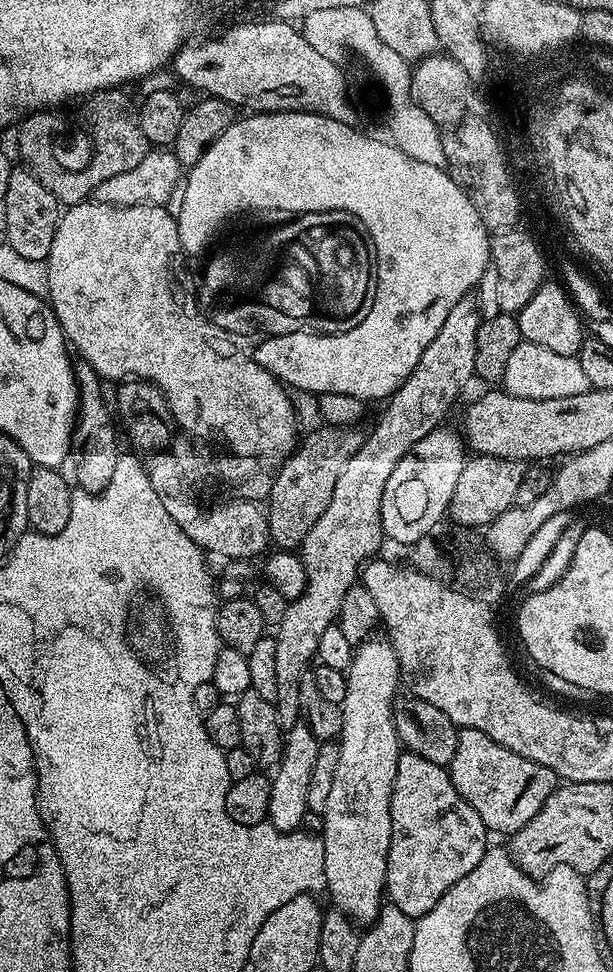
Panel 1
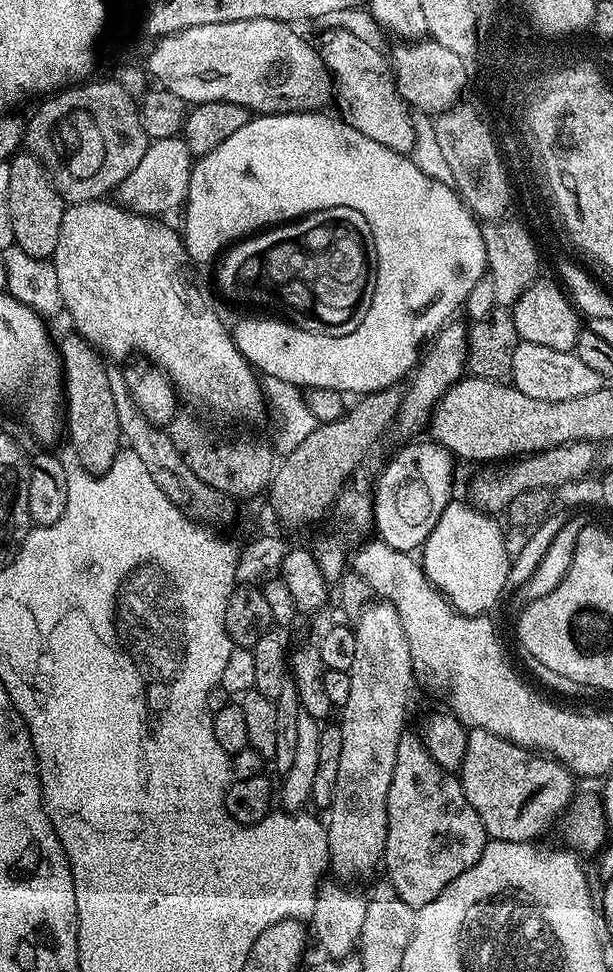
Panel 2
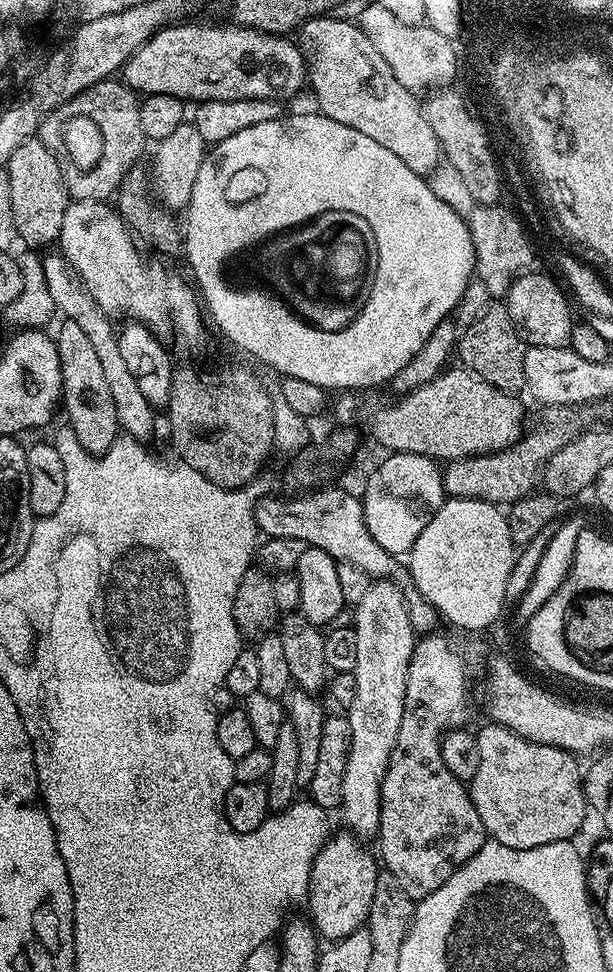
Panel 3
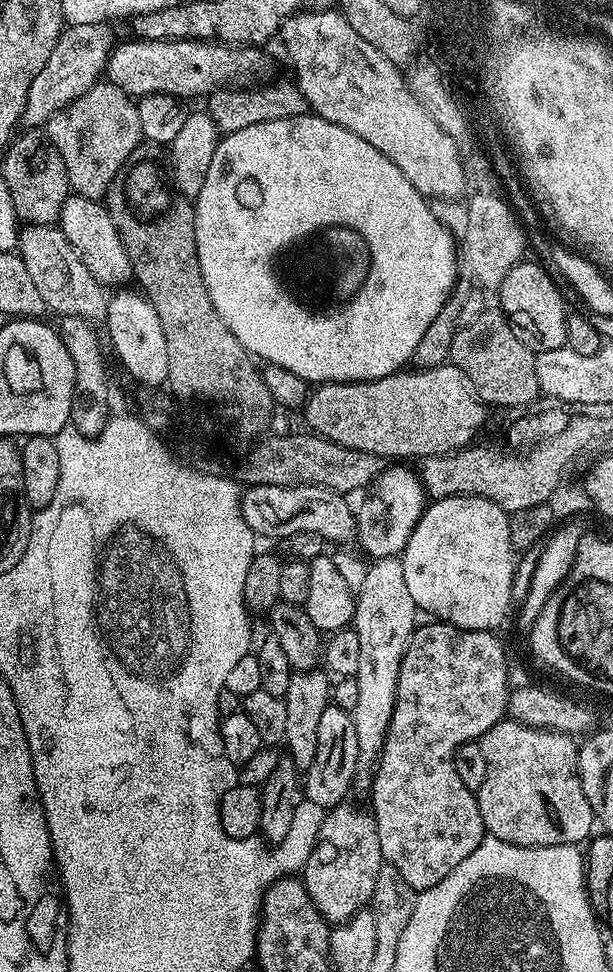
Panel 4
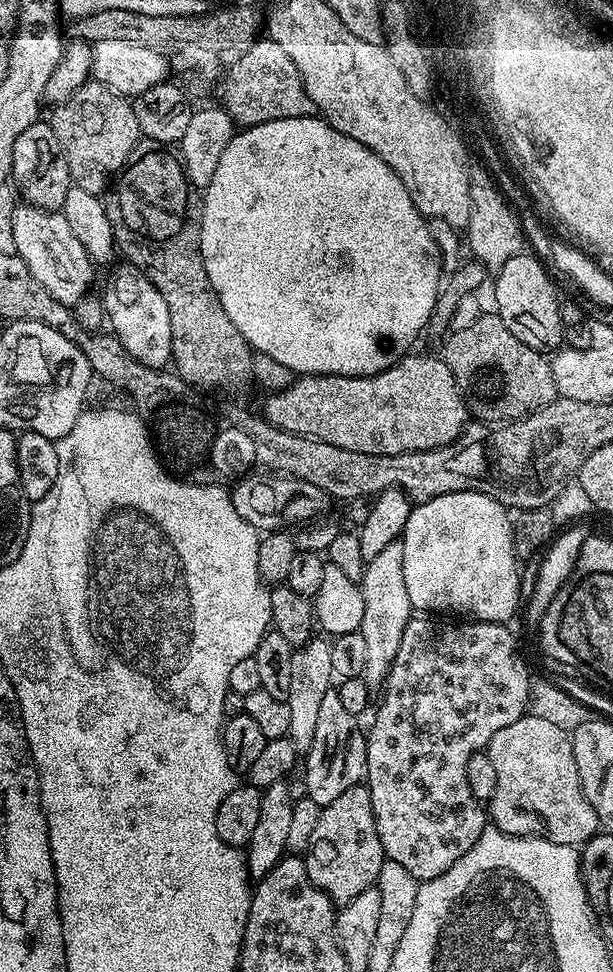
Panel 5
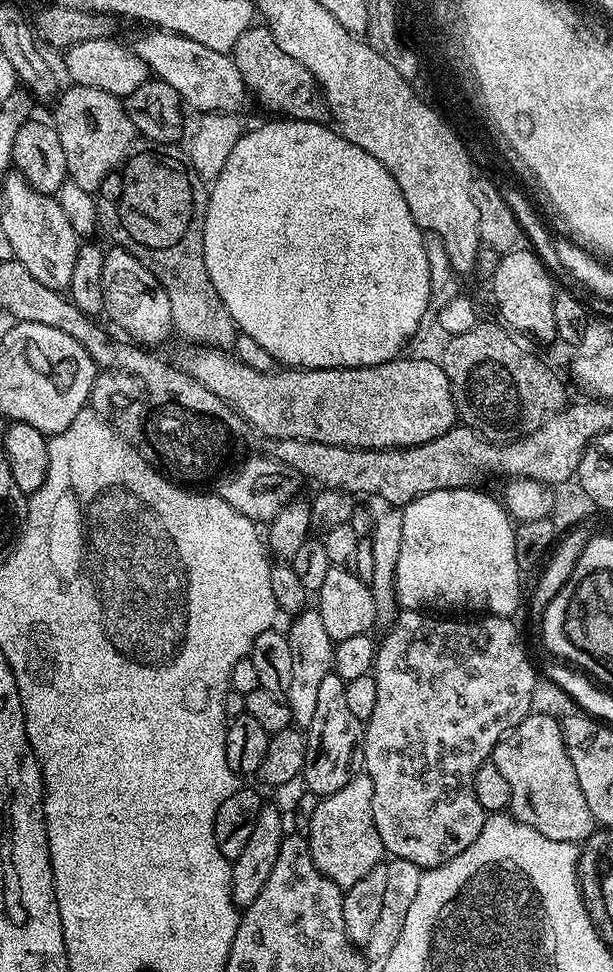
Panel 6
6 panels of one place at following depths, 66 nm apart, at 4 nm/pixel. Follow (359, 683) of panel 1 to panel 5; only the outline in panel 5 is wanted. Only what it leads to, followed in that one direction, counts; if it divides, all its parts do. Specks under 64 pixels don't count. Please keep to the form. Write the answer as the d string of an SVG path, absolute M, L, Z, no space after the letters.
M393 542L381 552L374 554L365 563L364 576L358 582L362 590L362 626L360 633L366 642L366 670L363 677L370 686L383 685L388 677L394 654L398 652L398 642L402 640L402 630L413 619L414 609L406 592L403 578L403 546Z

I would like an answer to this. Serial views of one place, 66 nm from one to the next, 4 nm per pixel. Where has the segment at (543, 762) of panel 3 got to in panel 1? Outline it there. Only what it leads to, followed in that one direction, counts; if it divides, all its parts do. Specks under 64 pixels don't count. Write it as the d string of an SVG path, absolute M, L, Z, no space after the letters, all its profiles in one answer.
M473 728L460 729L458 750L454 752L450 771L458 794L478 810L478 818L482 818L492 834L522 830L546 806L546 800L558 787L558 777L549 768L514 754L514 750L506 750L506 746L498 746L494 738Z

